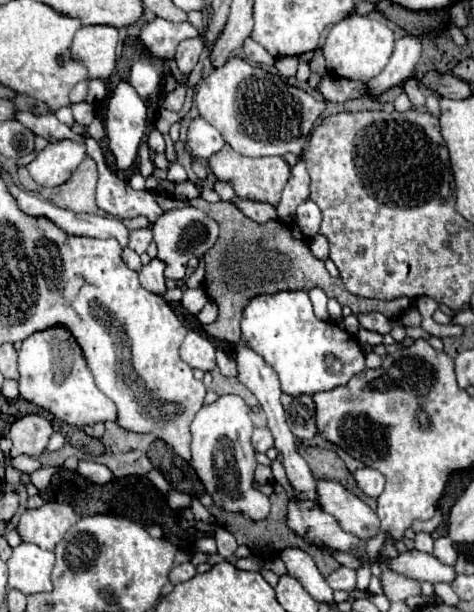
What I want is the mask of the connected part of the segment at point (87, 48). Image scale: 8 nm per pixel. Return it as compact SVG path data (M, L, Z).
M112 25L84 27L74 37L72 55L88 67L90 77L106 79L116 65L118 39L120 33Z

